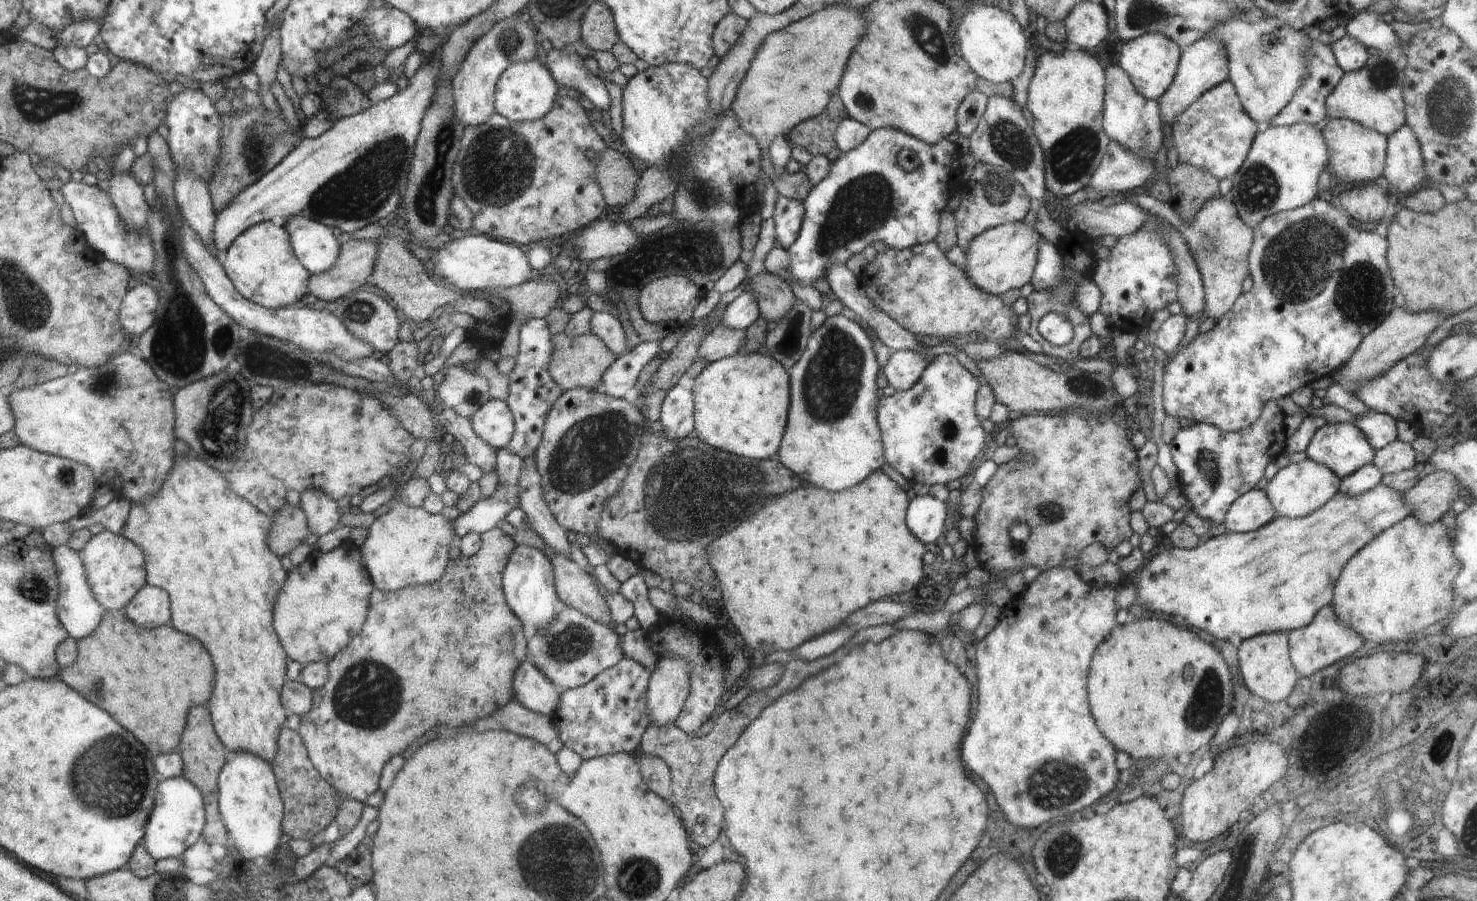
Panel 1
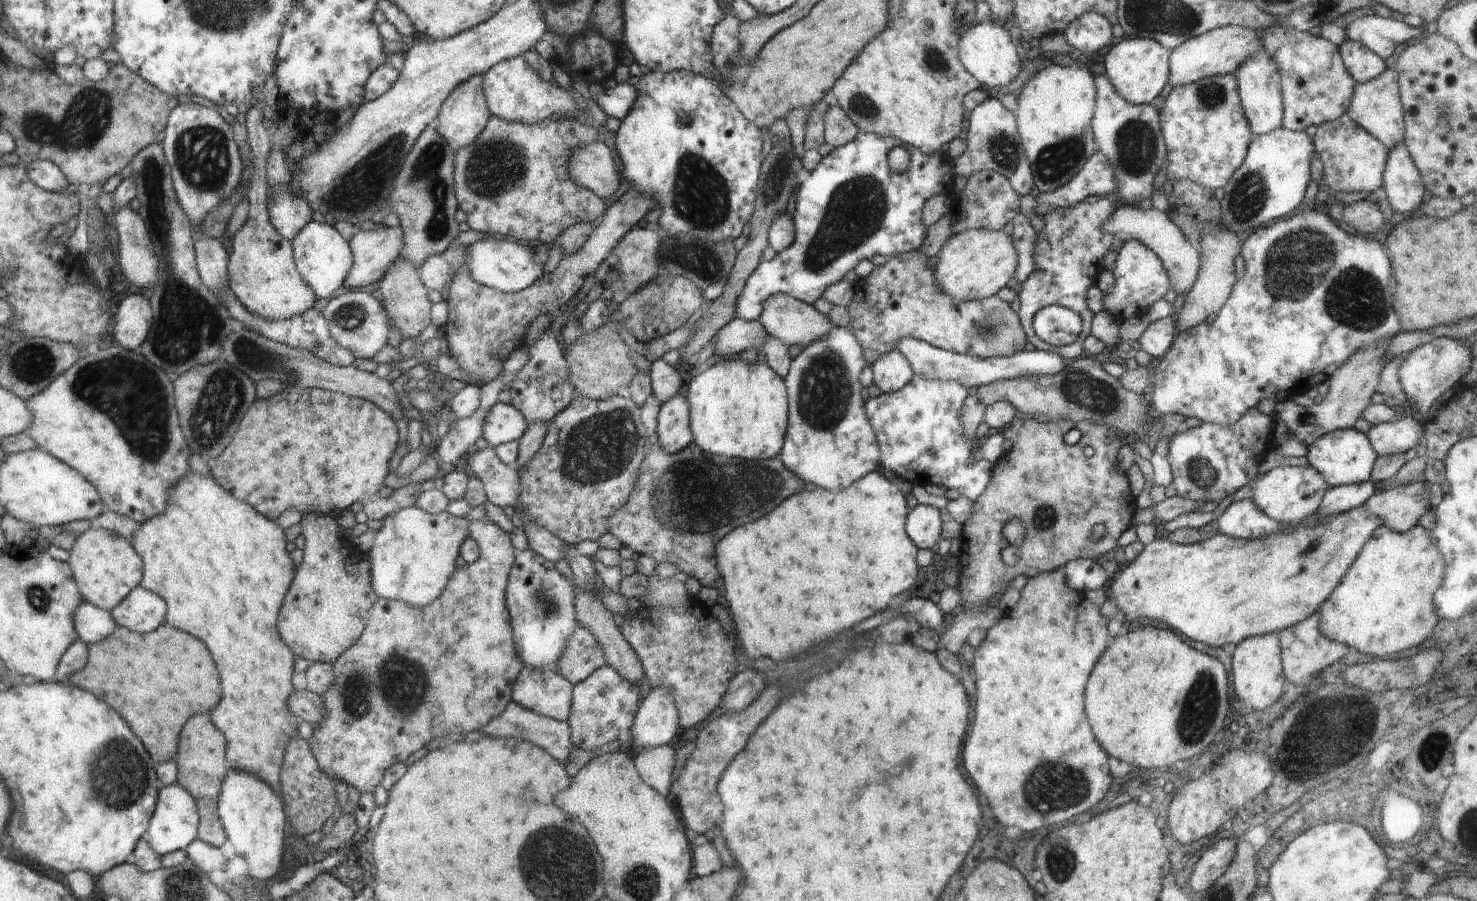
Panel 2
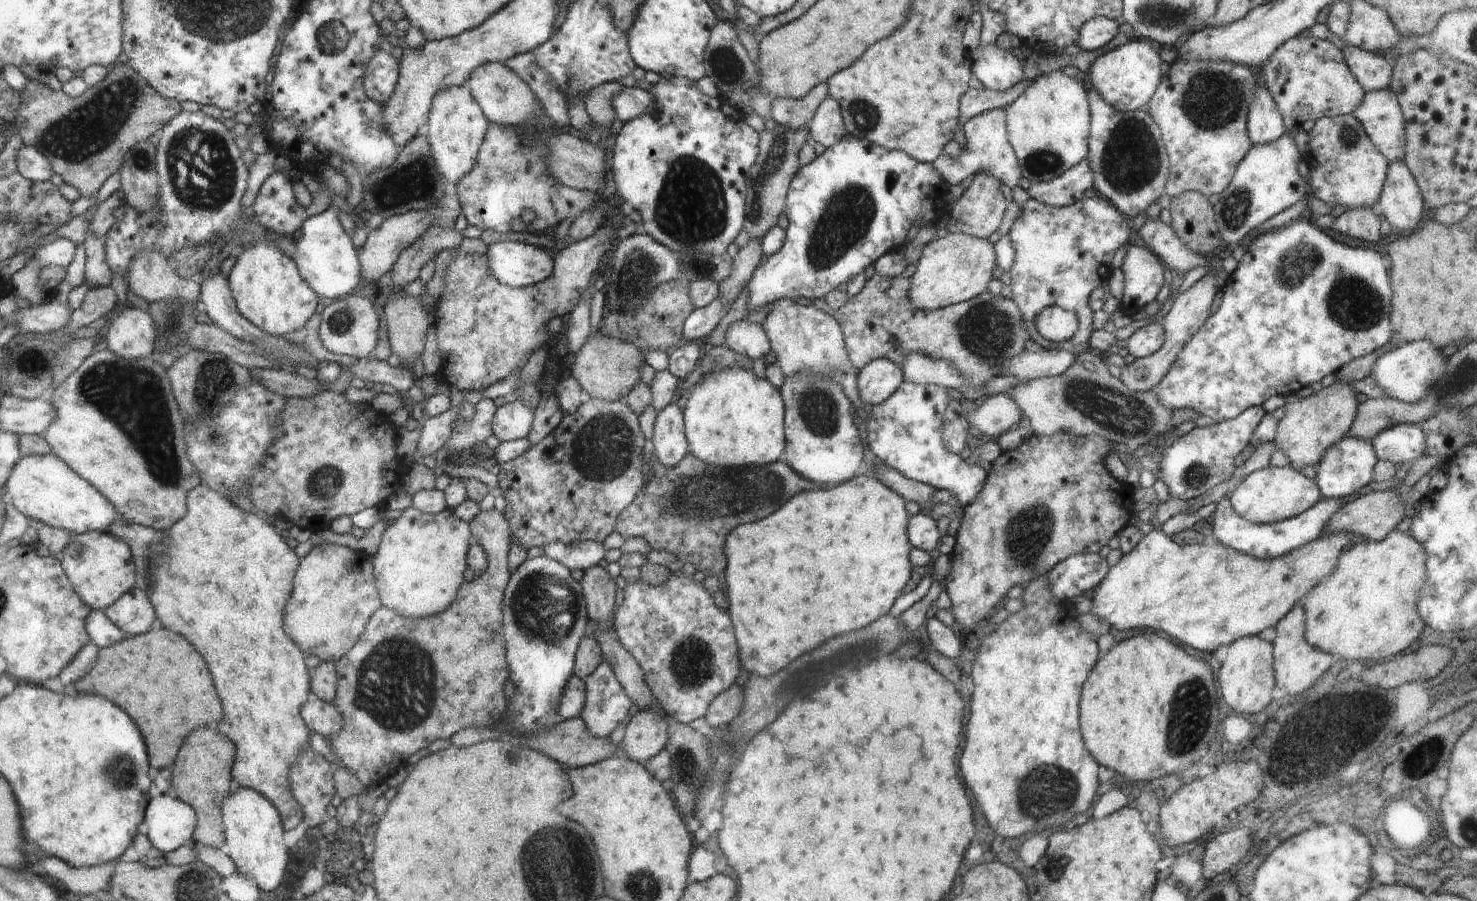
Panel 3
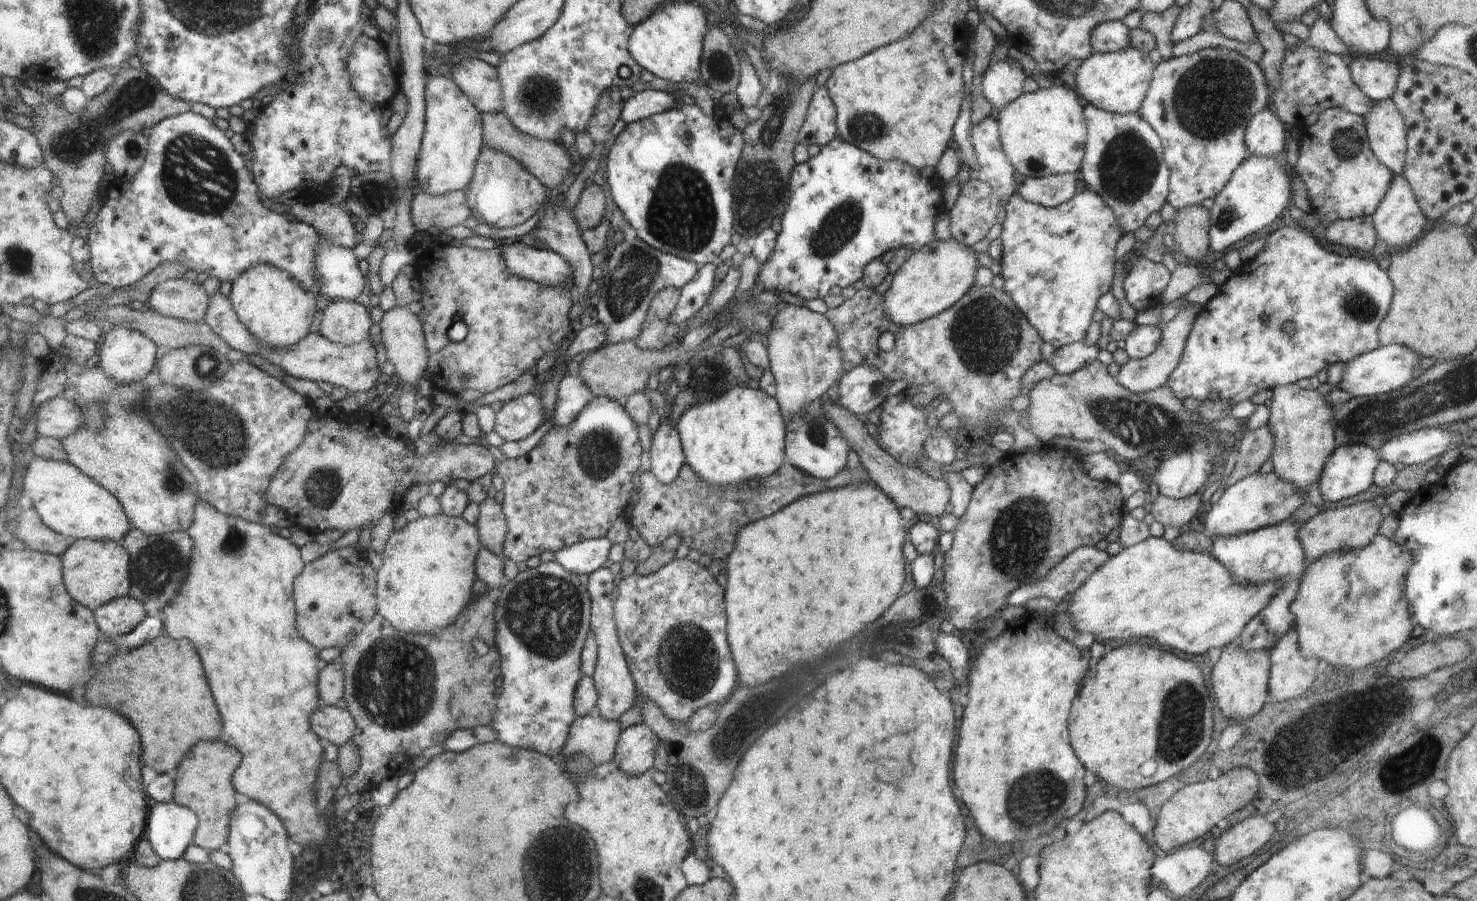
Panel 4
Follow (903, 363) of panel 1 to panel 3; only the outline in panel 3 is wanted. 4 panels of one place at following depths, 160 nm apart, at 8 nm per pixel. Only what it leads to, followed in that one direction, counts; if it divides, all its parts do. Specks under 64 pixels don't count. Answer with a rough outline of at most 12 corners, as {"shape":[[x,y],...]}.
{"shape":[[885,358],[859,369],[863,402],[884,402],[904,382],[901,366]]}

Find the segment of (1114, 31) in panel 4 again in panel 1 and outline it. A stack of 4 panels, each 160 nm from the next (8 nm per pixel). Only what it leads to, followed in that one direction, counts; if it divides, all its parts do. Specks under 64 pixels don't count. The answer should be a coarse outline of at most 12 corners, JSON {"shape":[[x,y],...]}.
{"shape":[[1078,3],[1063,20],[1069,47],[1108,38],[1103,4]]}

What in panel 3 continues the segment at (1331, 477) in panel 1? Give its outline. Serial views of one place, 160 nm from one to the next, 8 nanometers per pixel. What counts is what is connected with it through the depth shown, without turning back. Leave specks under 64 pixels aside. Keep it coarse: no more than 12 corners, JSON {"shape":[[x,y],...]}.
{"shape":[[1269,465],[1230,496],[1238,516],[1283,521],[1323,496],[1300,470]]}

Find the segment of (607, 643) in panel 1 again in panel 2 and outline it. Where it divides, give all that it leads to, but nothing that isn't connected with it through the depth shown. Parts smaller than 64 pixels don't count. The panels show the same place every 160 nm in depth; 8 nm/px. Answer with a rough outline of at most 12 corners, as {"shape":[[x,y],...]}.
{"shape":[[579,624],[555,670],[575,685],[607,663],[597,637]]}

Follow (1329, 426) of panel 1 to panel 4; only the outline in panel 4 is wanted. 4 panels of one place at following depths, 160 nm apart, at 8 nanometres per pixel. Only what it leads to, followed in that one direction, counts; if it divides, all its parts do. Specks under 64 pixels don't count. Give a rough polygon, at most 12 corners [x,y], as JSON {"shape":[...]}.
{"shape":[[1337,446],[1318,481],[1323,500],[1340,502],[1373,484],[1379,450]]}

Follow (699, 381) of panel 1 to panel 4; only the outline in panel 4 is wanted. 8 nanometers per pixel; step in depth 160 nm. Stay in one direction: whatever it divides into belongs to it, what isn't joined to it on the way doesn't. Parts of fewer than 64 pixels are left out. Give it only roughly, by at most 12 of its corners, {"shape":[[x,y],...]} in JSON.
{"shape":[[736,385],[677,420],[703,485],[784,462],[781,405]]}

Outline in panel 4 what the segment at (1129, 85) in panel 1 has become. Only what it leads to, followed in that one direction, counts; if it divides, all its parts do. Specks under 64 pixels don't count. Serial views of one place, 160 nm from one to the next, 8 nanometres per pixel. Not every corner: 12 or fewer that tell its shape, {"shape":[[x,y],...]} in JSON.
{"shape":[[1084,103],[1080,176],[1135,232],[1169,193],[1139,113]]}

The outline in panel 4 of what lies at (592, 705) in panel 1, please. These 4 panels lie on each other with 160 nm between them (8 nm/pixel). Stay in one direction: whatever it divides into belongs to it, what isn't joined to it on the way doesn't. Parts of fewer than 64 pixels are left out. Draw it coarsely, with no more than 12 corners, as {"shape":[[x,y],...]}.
{"shape":[[589,574],[598,644],[595,713],[616,721],[637,686],[617,635],[614,575]]}

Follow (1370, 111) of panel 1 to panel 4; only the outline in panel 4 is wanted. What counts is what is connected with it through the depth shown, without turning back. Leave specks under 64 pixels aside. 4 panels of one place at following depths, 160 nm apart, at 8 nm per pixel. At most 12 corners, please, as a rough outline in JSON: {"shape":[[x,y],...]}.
{"shape":[[1394,101],[1364,116],[1372,152],[1402,175],[1407,128]]}

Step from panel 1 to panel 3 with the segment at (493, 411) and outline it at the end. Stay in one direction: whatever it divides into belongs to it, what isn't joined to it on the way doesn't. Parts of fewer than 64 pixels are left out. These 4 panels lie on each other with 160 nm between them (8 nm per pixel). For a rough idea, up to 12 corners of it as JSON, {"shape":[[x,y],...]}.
{"shape":[[519,400],[497,407],[500,442],[527,438],[534,412]]}

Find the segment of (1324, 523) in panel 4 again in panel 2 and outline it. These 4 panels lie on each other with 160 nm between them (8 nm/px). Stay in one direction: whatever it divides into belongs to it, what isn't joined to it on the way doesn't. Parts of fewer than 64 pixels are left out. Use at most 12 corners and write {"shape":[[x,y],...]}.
{"shape":[[1419,479],[1376,490],[1364,506],[1406,532],[1433,506]]}

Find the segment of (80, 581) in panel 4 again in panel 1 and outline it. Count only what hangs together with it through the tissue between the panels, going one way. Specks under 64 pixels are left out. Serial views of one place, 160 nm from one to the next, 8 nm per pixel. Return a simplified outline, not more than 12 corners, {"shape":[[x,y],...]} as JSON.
{"shape":[[108,529],[79,553],[92,594],[122,610],[148,584],[145,555]]}

